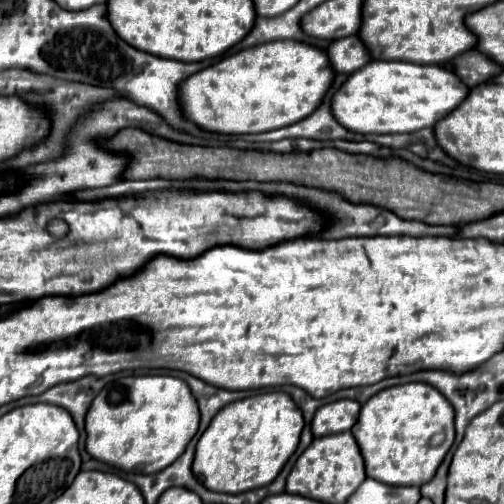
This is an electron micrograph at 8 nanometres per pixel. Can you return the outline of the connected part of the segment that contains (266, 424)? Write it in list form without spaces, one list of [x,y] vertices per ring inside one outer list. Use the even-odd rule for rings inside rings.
[[[268,391],[232,401],[216,413],[198,439],[192,471],[206,489],[218,493],[240,493],[266,487],[296,451],[302,427],[302,411],[288,393]]]

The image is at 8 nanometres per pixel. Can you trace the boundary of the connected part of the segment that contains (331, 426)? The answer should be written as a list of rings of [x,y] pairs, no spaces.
[[[338,399],[326,403],[316,411],[312,419],[312,433],[316,437],[322,437],[348,431],[356,423],[358,413],[360,413],[360,403],[352,399]]]

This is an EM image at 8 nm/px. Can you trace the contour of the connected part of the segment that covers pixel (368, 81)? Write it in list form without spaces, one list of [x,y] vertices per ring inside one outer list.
[[[372,59],[342,83],[330,109],[334,119],[354,133],[412,133],[412,129],[434,127],[464,101],[468,91],[446,67]]]

